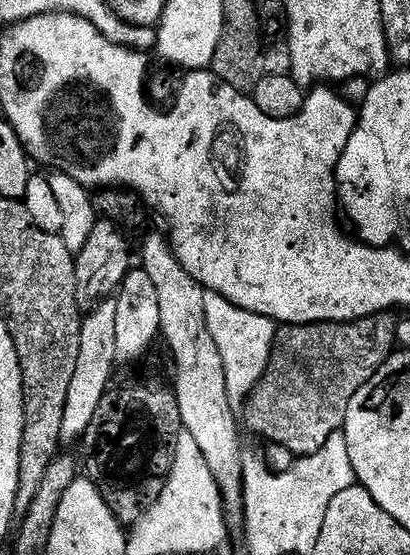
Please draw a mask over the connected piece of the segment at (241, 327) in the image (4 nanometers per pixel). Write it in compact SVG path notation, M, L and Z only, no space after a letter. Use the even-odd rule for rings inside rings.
M205 291L204 297L206 298L206 326L210 326L210 334L218 346L218 354L222 354L228 397L232 405L243 405L256 383L264 377L264 371L272 357L278 325L275 320L266 318L262 314L254 314L250 310L242 310L234 306L217 292Z

